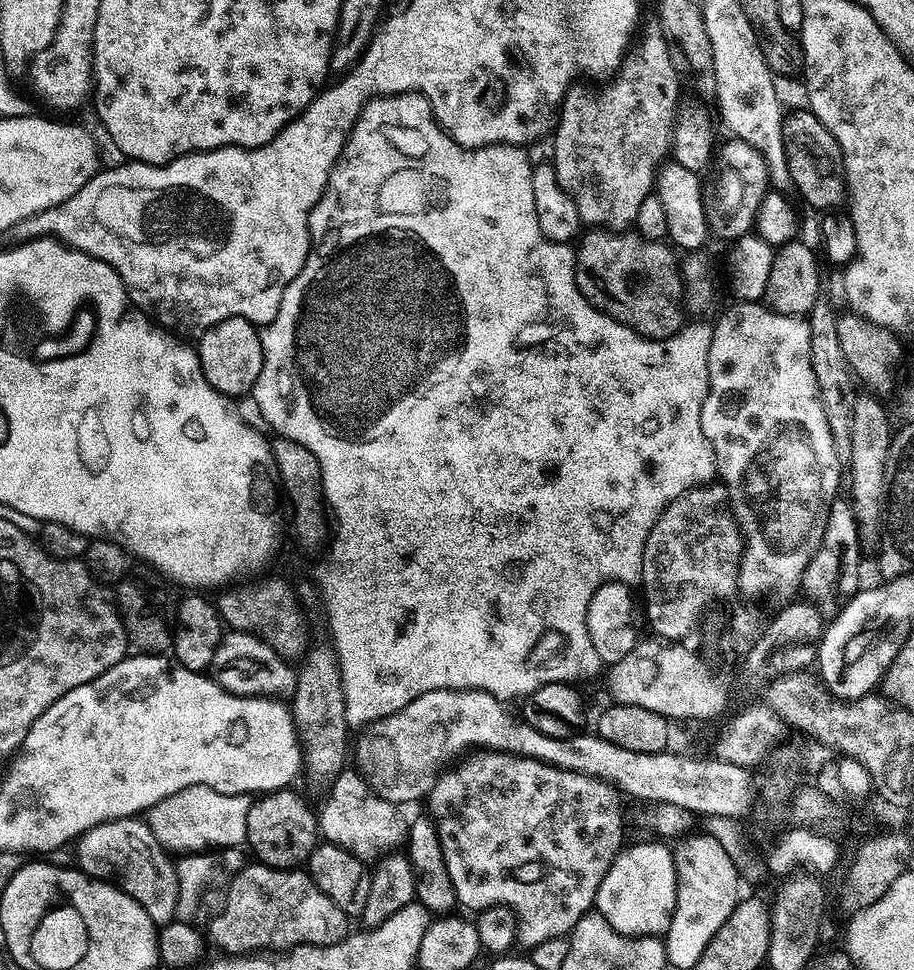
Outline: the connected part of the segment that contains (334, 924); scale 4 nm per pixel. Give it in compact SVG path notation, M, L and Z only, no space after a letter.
M248 862L243 870L227 881L226 888L228 893L224 896L224 905L221 906L220 913L213 918L212 925L206 928L211 943L213 940L218 947L225 948L228 951L225 953L260 954L265 950L271 950L280 954L285 950L297 950L305 946L327 949L349 935L349 917L345 916L342 910L338 910L338 906L334 906L334 902L330 902L330 898L322 894L322 890L318 890L307 871L271 868L268 864Z

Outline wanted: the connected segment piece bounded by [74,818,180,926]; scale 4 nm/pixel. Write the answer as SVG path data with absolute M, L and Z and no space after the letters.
M140 818L111 820L94 826L75 843L76 860L81 872L94 880L107 880L130 894L150 914L157 926L172 923L177 919L180 887L176 877L173 857L154 838L147 823Z

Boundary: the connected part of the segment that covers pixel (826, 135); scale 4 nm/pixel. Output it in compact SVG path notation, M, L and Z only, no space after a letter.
M810 110L803 111L789 111L782 122L782 146L786 150L786 166L790 166L792 187L795 195L800 195L812 208L839 209L846 200L844 155L834 134Z

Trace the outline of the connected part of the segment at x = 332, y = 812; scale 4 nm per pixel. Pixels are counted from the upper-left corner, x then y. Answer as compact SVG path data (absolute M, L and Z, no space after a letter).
M359 771L341 772L331 781L331 788L324 805L318 808L318 832L327 843L338 846L365 862L379 862L395 853L399 844L401 847L405 843L409 821L404 820L400 813L403 811L376 795Z

